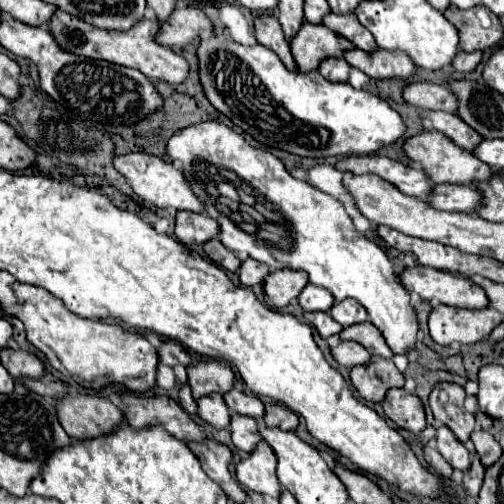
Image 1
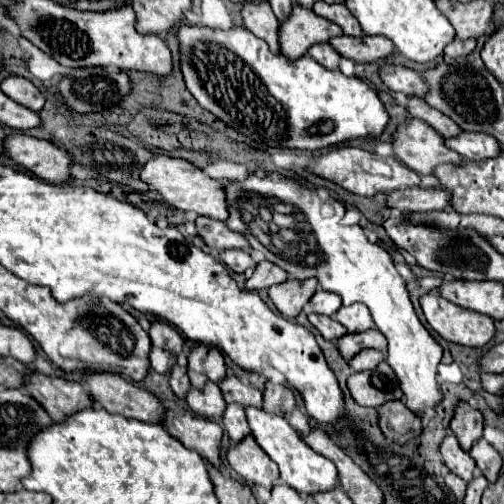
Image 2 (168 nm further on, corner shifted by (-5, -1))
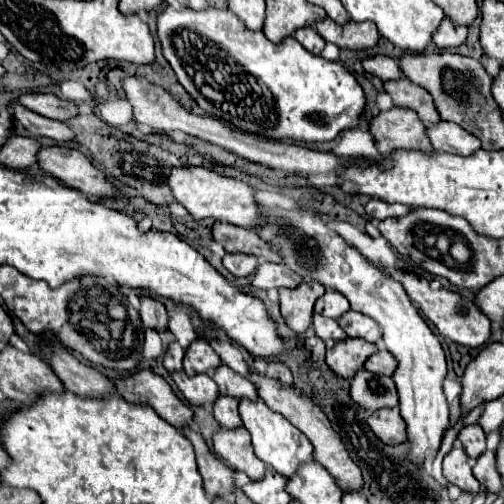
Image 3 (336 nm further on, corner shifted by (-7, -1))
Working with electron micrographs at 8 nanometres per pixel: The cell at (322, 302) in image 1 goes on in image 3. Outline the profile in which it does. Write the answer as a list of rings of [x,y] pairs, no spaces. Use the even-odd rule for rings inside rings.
[[[326,292],[322,298],[318,298],[318,302],[314,306],[316,314],[322,314],[322,316],[334,318],[334,320],[340,318],[348,310],[350,310],[350,304],[340,292]]]

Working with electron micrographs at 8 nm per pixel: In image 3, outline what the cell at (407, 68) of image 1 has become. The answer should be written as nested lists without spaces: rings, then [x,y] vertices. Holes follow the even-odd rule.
[[[330,18],[316,22],[316,32],[326,40],[340,48],[360,50],[372,48],[378,42],[378,28],[372,22],[354,22],[350,24],[336,24]]]

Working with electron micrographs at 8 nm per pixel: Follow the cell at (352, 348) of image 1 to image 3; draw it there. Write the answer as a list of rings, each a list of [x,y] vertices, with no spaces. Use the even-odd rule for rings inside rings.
[[[380,350],[380,352],[372,354],[372,356],[366,360],[364,368],[370,370],[370,372],[376,372],[376,374],[392,376],[394,370],[396,370],[396,358],[394,358],[388,350]]]

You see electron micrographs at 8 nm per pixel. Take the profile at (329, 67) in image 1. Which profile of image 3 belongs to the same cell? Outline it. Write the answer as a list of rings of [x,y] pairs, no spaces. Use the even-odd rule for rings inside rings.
[[[298,28],[298,32],[294,32],[292,36],[312,54],[320,54],[324,50],[326,42],[322,40],[322,36],[314,28]]]

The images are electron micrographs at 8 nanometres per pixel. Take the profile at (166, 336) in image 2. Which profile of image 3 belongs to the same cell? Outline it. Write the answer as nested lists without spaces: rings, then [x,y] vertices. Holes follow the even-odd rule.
[[[140,296],[140,318],[142,318],[142,324],[148,328],[166,330],[168,312],[164,304],[152,296]]]

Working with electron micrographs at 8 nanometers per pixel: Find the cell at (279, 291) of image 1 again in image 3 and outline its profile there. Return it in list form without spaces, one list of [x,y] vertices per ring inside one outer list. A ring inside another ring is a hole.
[[[316,280],[302,282],[298,288],[288,290],[280,288],[280,314],[286,320],[288,328],[296,334],[302,334],[312,324],[312,308],[314,302],[324,294],[324,286]]]

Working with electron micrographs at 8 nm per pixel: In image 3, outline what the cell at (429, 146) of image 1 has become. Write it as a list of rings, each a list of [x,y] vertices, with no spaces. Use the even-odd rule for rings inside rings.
[[[392,106],[390,110],[374,116],[370,120],[370,134],[382,156],[388,156],[398,148],[432,152],[424,124],[418,120],[416,112],[408,108]]]

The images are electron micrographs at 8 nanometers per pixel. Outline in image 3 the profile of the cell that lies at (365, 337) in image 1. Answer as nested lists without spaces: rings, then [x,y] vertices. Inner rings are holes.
[[[346,338],[336,342],[326,352],[326,364],[336,376],[350,380],[374,352],[376,344],[370,344],[360,338]]]

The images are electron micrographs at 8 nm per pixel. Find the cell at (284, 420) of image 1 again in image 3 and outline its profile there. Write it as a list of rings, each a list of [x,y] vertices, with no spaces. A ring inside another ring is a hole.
[[[270,360],[268,366],[266,366],[266,376],[278,378],[278,380],[284,382],[284,384],[292,384],[292,372],[290,372],[290,368],[288,368],[284,362]]]

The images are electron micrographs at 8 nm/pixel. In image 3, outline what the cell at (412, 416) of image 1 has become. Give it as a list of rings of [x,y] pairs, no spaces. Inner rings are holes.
[[[380,408],[372,412],[366,422],[384,444],[402,444],[406,440],[406,424],[398,408]]]

